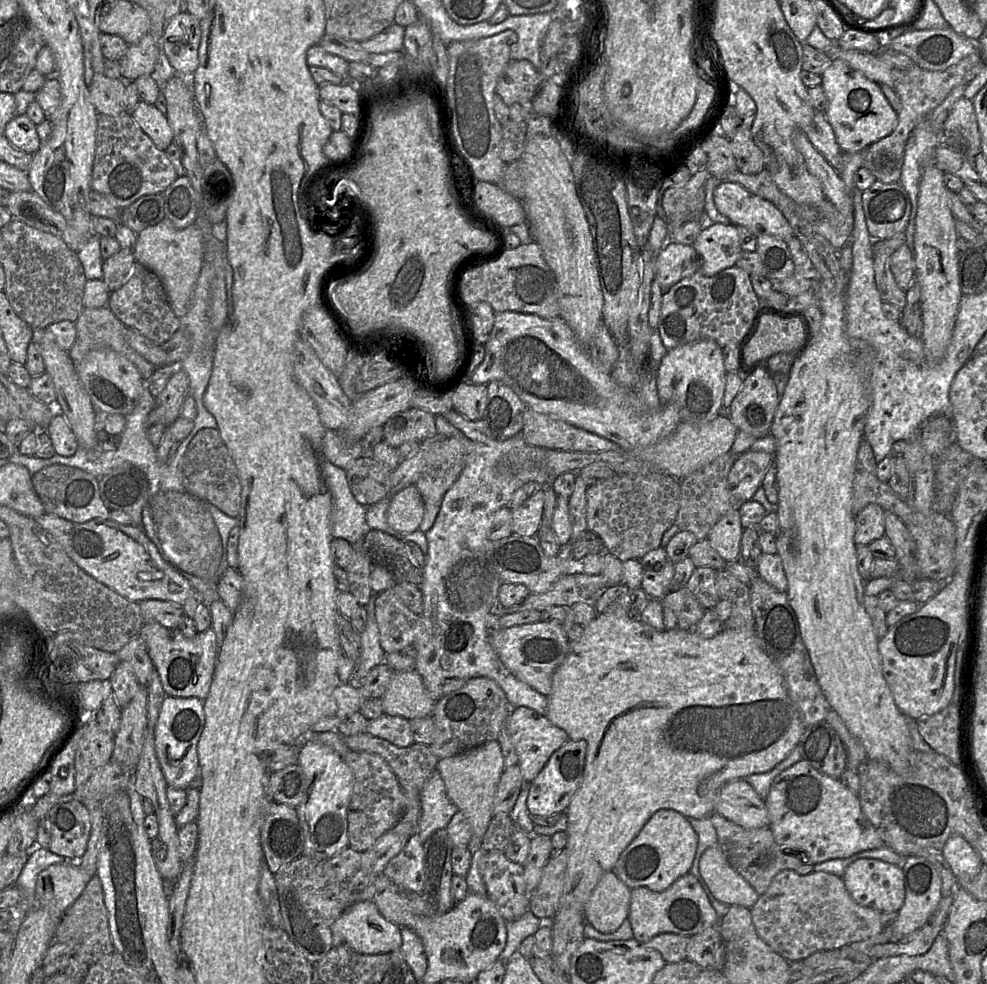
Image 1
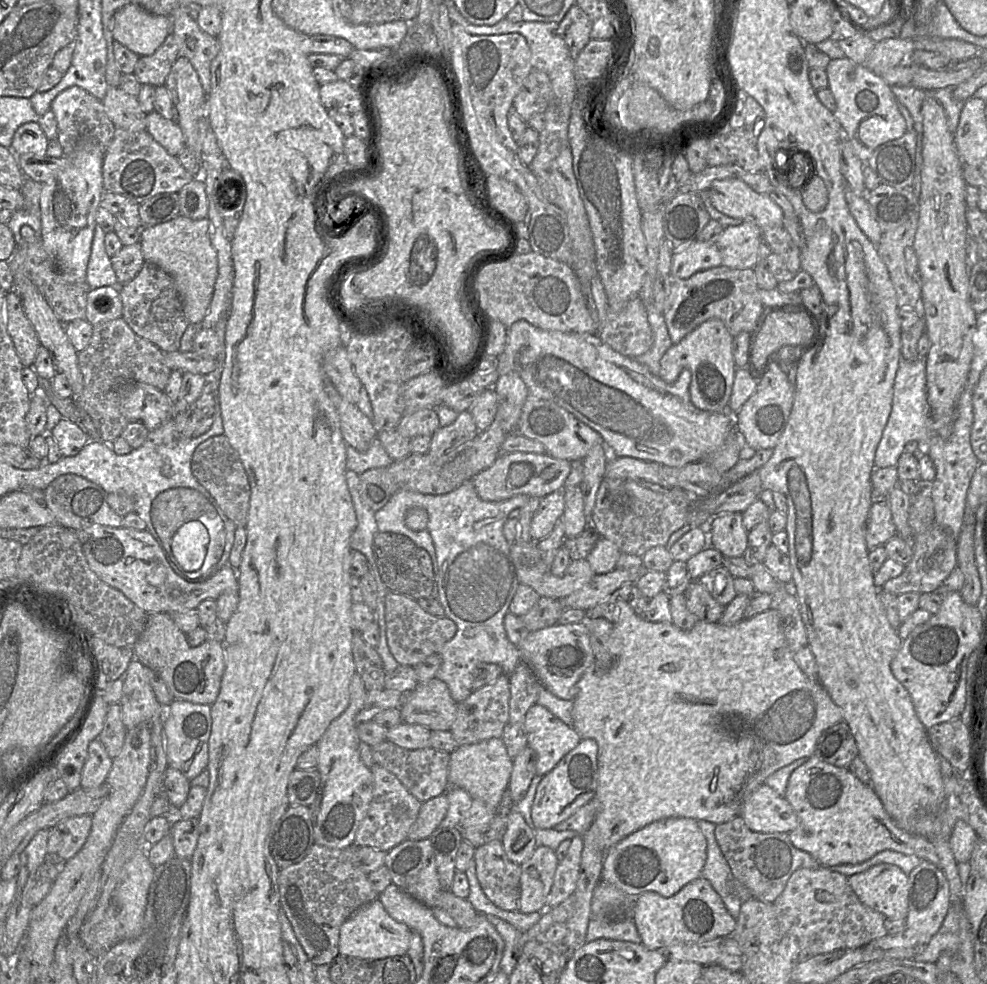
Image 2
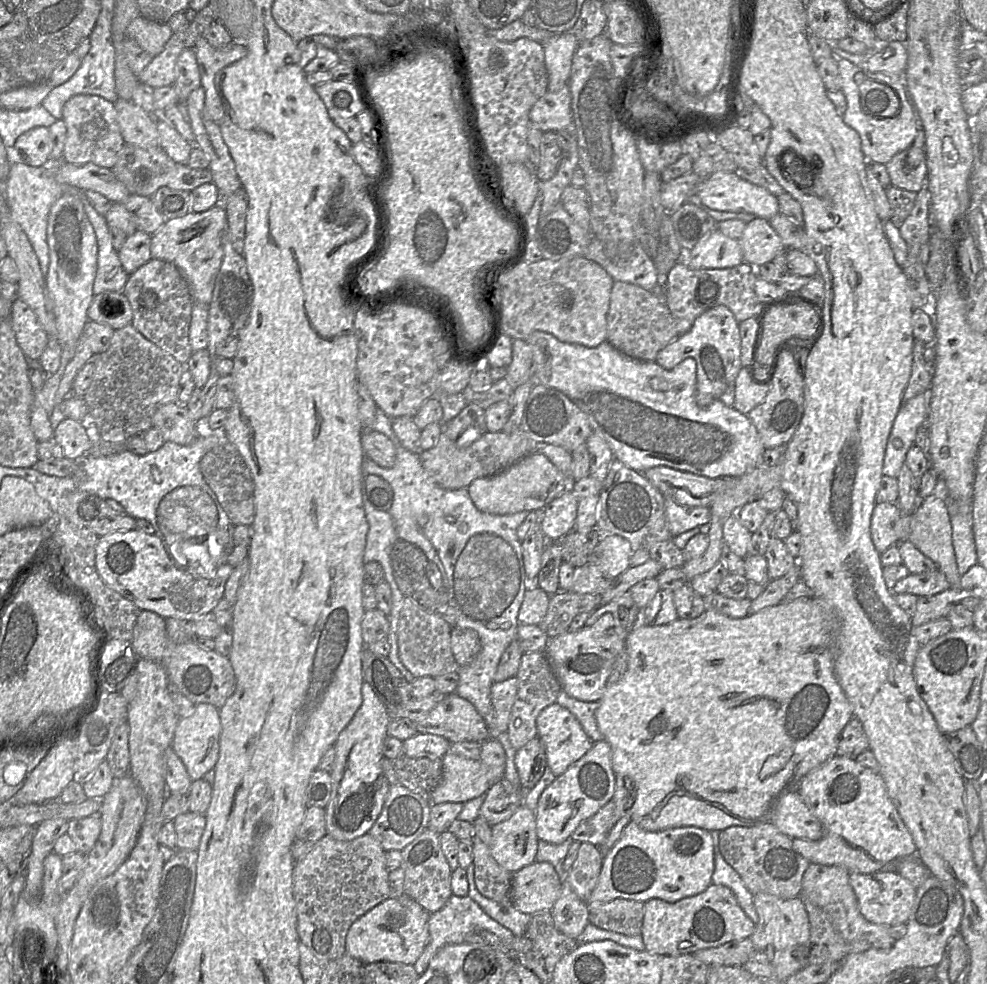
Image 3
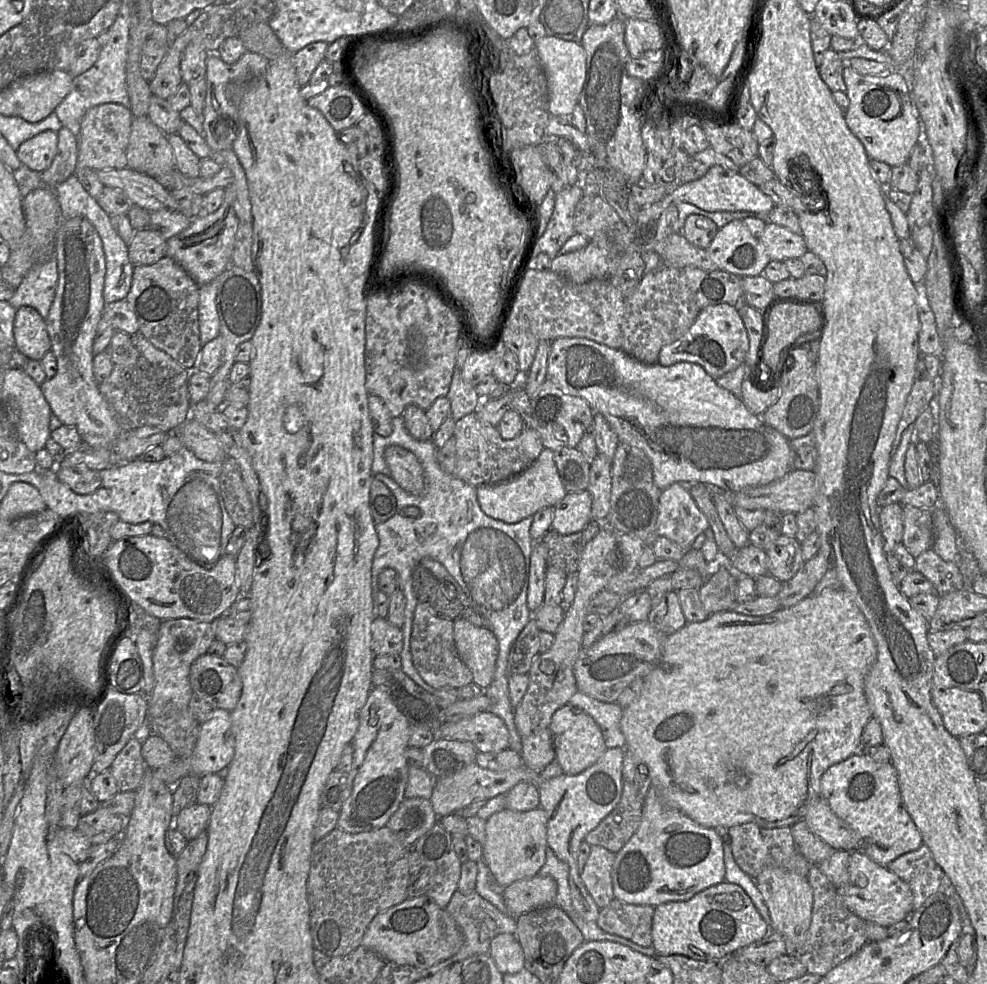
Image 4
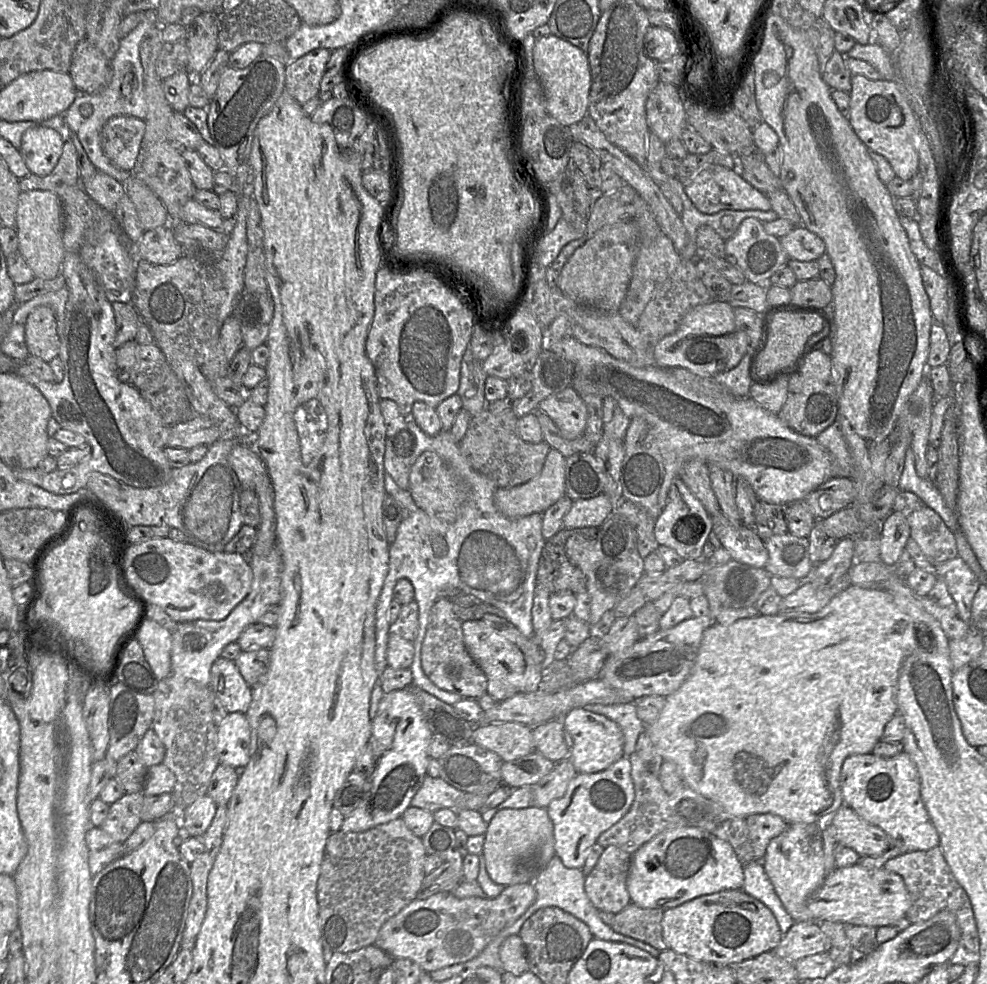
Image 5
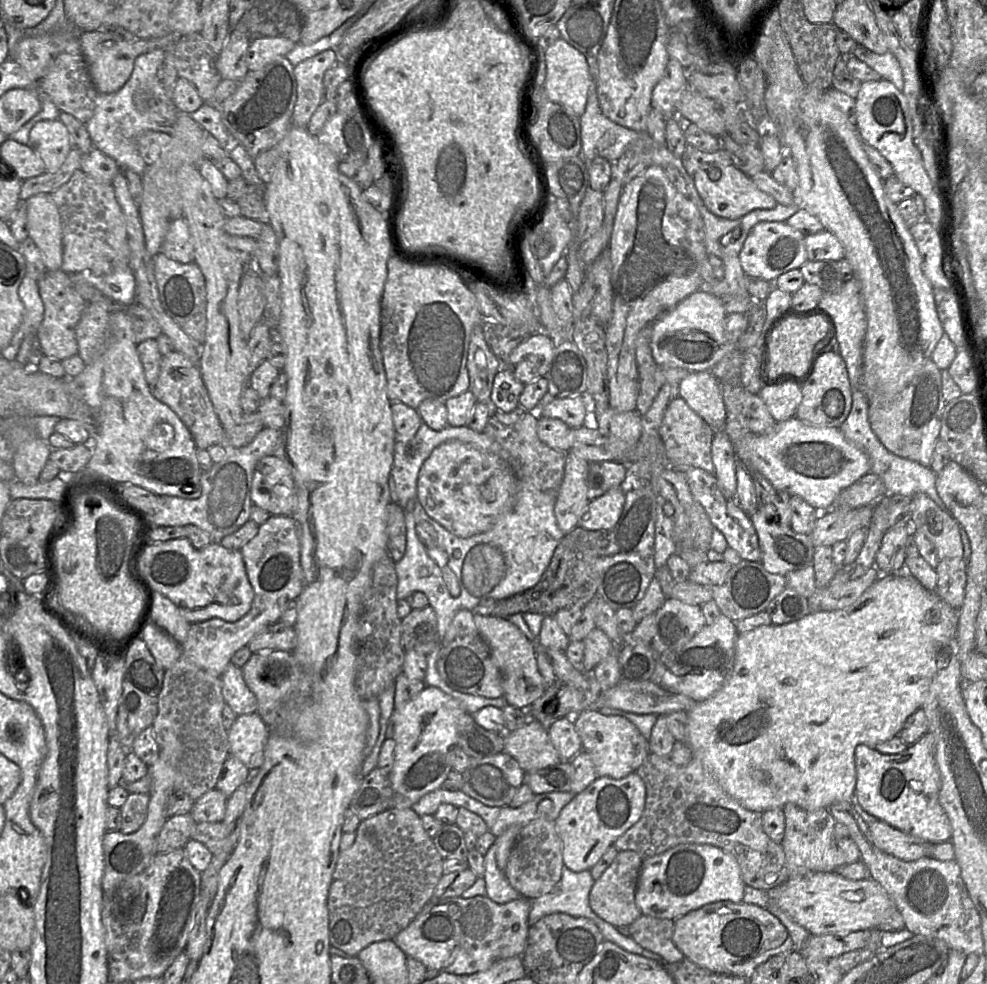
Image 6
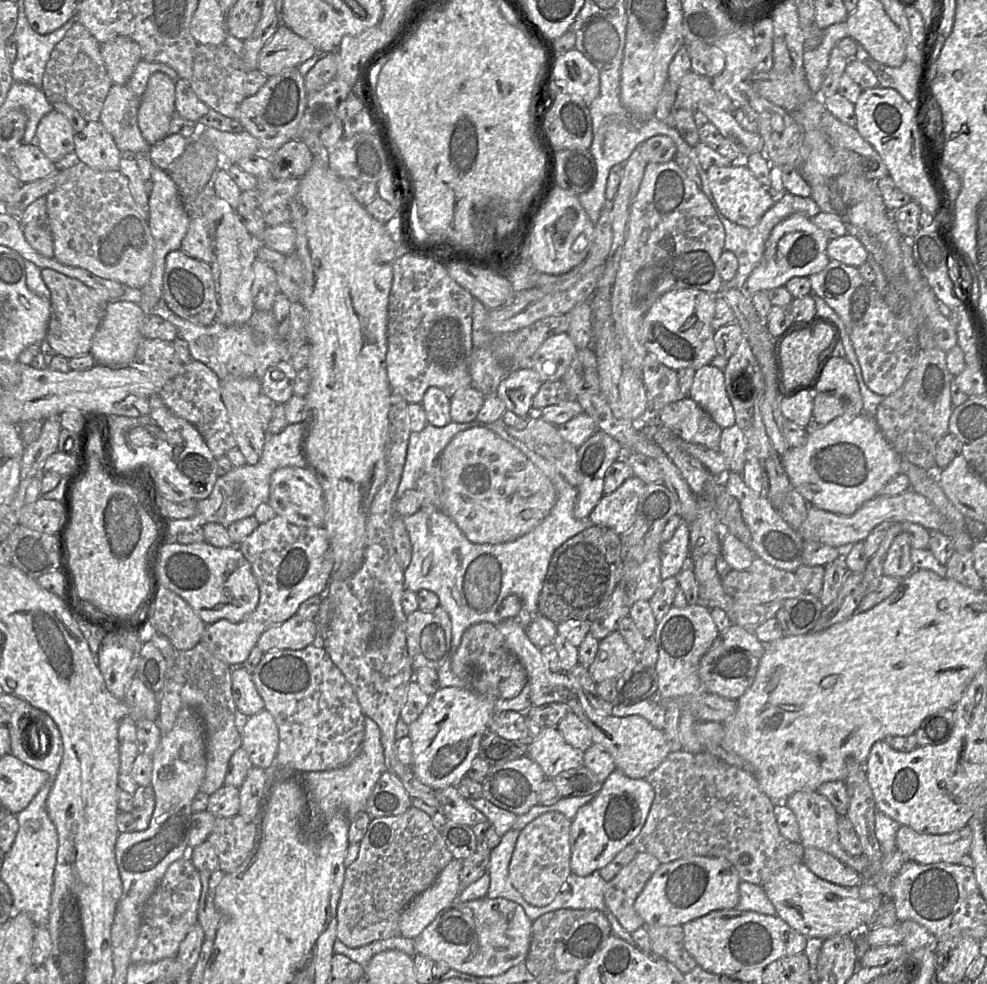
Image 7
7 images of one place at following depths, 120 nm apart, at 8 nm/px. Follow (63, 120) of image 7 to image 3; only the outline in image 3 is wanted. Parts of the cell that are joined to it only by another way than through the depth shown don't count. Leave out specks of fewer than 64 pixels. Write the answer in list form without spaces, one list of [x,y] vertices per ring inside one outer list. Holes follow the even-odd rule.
[[[40,126],[28,130],[7,150],[10,164],[21,161],[34,167],[43,166],[52,152],[49,128]]]

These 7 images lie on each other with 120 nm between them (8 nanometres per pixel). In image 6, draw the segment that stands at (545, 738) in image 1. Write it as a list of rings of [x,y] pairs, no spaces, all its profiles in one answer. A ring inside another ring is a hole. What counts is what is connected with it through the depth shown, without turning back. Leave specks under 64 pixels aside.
[[[587,708],[572,717],[583,751],[592,759],[598,778],[624,778],[636,772],[650,754],[648,739],[633,723],[622,716],[603,715],[596,708]]]

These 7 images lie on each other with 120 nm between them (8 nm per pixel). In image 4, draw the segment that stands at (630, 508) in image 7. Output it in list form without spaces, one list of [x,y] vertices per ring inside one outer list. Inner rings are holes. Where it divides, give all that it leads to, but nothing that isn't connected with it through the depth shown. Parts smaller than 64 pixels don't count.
[[[588,491],[567,493],[553,507],[551,531],[562,535],[581,531],[592,522],[591,506],[592,498]]]

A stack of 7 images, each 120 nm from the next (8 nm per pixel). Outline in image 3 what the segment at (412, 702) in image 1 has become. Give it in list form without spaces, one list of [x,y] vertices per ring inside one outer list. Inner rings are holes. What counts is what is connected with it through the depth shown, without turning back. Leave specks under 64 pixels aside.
[[[456,693],[445,694],[427,715],[414,723],[419,733],[442,736],[451,743],[483,743],[490,739],[485,719],[474,705]]]

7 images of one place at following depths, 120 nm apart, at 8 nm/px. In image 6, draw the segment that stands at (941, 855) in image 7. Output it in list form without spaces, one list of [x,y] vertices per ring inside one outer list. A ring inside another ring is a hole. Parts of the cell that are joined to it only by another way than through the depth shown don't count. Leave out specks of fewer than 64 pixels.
[[[883,822],[868,825],[874,845],[881,851],[904,861],[929,857],[930,845],[921,838],[906,834]]]

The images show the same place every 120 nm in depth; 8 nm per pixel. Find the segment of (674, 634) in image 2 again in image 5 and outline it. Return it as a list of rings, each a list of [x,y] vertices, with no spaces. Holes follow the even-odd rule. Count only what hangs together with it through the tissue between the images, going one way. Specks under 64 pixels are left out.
[[[849,586],[841,593],[834,596],[830,602],[817,612],[781,612],[776,615],[765,615],[760,613],[756,617],[741,618],[730,625],[715,623],[707,628],[702,636],[695,664],[680,688],[673,694],[666,697],[666,704],[658,719],[649,725],[646,725],[644,731],[647,732],[653,745],[663,757],[664,761],[674,762],[681,773],[683,784],[702,796],[718,803],[725,811],[737,817],[747,817],[755,814],[775,814],[780,816],[787,824],[795,823],[821,823],[830,820],[835,812],[844,805],[841,789],[841,769],[844,760],[851,755],[872,753],[875,745],[880,741],[886,724],[897,714],[898,706],[896,695],[898,690],[899,671],[903,660],[910,655],[918,646],[918,638],[914,630],[915,623],[903,611],[901,611],[894,602],[893,595],[883,589],[876,587]]]

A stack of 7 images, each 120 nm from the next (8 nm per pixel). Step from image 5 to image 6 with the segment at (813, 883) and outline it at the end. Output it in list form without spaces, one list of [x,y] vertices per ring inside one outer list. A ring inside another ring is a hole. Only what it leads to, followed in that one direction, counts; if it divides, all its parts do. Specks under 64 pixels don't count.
[[[793,803],[783,807],[785,815],[785,833],[782,846],[789,870],[789,878],[797,878],[809,872],[832,872],[846,865],[843,853],[833,838],[835,819],[828,809],[816,811],[804,810]]]

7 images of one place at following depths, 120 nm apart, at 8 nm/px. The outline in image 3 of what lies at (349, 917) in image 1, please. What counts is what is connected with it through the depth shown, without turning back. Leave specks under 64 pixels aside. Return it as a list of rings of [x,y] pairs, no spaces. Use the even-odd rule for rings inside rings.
[[[406,895],[389,898],[359,917],[346,935],[346,954],[363,964],[397,962],[413,965],[429,941],[430,913]]]

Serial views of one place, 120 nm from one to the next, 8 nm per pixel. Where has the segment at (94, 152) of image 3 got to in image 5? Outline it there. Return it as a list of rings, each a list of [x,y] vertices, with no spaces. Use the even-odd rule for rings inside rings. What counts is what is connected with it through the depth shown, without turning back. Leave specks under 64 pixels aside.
[[[131,115],[109,118],[101,129],[101,146],[105,156],[118,168],[132,171],[141,150],[146,124]]]

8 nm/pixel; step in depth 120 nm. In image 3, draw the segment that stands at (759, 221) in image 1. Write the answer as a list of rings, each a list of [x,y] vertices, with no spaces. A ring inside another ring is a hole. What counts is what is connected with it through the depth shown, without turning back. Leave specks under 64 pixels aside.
[[[730,171],[704,178],[697,195],[705,206],[716,211],[748,213],[768,221],[779,213],[776,196]]]

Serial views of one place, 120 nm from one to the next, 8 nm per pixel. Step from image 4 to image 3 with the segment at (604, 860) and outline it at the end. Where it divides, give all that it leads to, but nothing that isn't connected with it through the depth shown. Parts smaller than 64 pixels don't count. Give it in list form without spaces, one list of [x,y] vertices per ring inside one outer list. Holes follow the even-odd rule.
[[[581,842],[572,868],[566,873],[564,882],[583,901],[588,900],[595,888],[603,865],[604,855],[599,847]]]

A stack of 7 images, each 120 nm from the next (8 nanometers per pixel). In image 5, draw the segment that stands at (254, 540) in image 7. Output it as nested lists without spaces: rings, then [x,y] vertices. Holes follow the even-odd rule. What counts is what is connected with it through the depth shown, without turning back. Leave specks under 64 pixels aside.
[[[275,546],[267,556],[262,557],[251,554],[242,555],[247,556],[253,572],[249,594],[223,620],[196,620],[177,623],[176,630],[172,632],[171,673],[208,686],[211,667],[215,660],[221,657],[223,648],[229,643],[236,642],[246,627],[257,623],[263,614],[279,605],[282,598],[283,560],[278,548]]]

